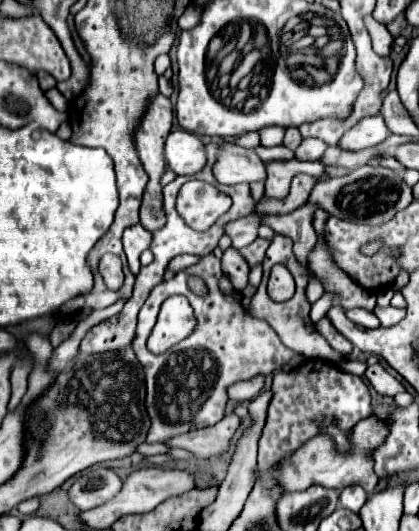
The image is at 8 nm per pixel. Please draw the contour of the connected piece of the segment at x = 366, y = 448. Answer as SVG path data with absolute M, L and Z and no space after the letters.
M364 418L350 432L350 448L348 452L340 452L336 444L332 444L332 436L320 434L308 440L298 452L292 454L290 460L282 462L274 468L274 478L288 492L300 492L310 488L312 484L320 484L326 488L346 488L352 484L360 484L366 492L374 492L378 484L378 476L372 468L372 452L386 440L390 428L390 420L382 418Z

